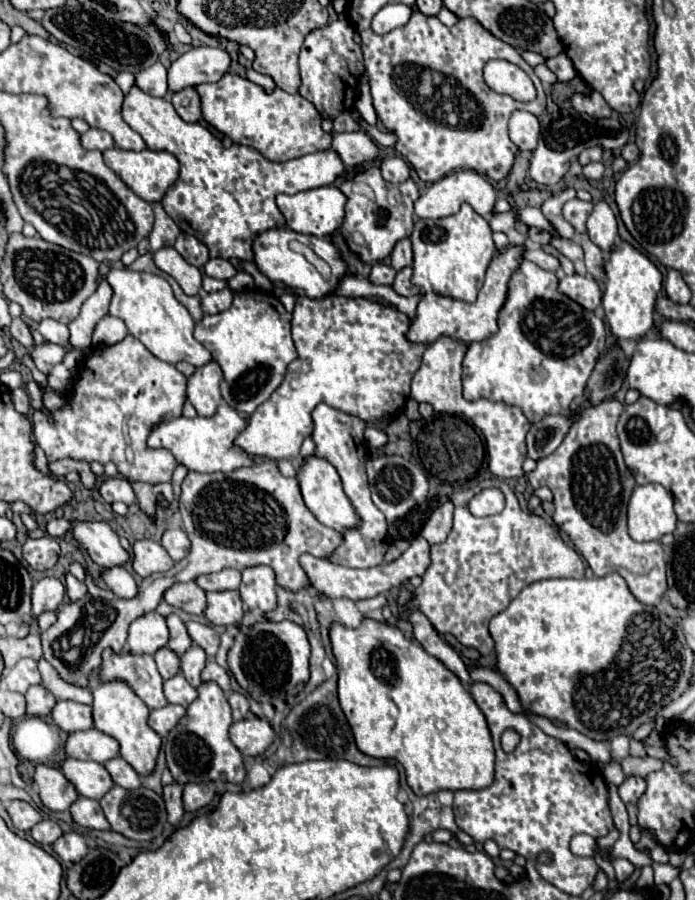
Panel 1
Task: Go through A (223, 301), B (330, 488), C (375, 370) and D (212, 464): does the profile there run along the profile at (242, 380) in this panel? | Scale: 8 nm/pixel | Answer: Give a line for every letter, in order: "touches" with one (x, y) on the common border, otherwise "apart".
A: touches (223, 310)
B: apart
C: touches (286, 367)
D: touches (235, 409)

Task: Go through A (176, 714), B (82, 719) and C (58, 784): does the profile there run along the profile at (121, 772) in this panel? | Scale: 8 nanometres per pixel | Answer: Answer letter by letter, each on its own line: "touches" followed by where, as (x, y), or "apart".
A: apart
B: apart
C: apart

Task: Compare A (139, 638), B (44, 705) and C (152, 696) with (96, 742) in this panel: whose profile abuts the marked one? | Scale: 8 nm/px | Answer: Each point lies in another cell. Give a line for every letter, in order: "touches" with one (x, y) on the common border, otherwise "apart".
A: apart
B: apart
C: apart

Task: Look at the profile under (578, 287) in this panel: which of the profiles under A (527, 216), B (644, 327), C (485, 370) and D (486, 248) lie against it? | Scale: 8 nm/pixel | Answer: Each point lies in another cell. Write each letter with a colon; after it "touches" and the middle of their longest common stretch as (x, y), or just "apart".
A: apart
B: touches (602, 297)
C: touches (573, 299)
D: apart

